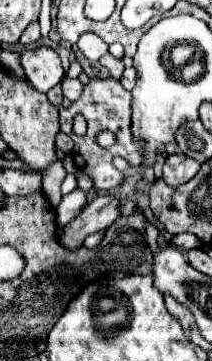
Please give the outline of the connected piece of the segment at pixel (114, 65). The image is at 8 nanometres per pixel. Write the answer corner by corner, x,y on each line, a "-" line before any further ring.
106,53
102,59
100,59
100,63
110,71
110,77
112,79
120,79
122,77
122,73
124,73
124,61
122,59
116,59
116,57
112,57
110,53

